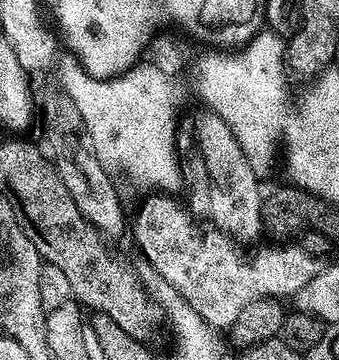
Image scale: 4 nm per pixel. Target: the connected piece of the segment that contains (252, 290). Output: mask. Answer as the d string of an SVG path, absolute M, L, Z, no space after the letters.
M176 204L150 205L148 220L142 221L136 232L136 244L152 263L151 267L214 330L231 328L238 314L242 314L250 302L295 297L296 292L306 286L306 282L310 282L318 271L318 262L307 257L298 246L264 248L253 258L252 264L240 260L235 247L224 248L221 252L204 252L204 240L199 232L201 229L181 205L180 208Z

